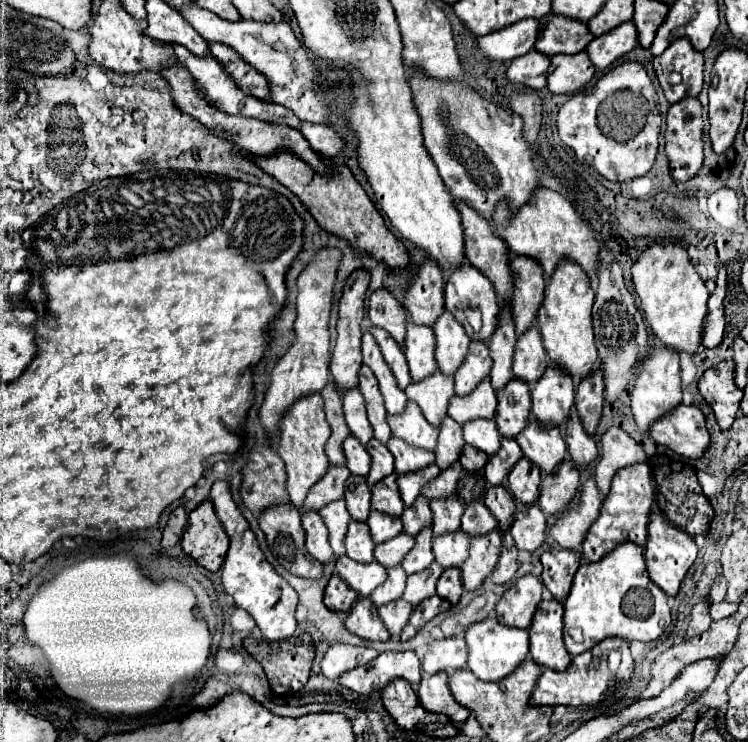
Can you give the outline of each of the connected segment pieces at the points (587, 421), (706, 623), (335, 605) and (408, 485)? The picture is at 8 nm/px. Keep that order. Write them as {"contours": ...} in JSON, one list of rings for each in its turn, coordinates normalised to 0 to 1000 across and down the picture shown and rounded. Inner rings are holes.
{"contours":[[[[794,499],[786,509],[781,509],[770,526],[770,555],[778,566],[781,580],[789,588],[794,588],[805,563],[805,547],[807,547],[805,528],[807,528],[807,518],[802,499]]],[[[933,811],[928,819],[925,819],[925,836],[922,836],[922,844],[920,844],[920,852],[914,860],[922,860],[922,857],[930,857],[941,849],[949,846],[949,827],[947,827],[947,814],[944,811]]],[[[449,774],[441,779],[436,798],[433,798],[433,811],[447,825],[468,825],[468,819],[476,814],[479,806],[481,801],[476,801],[476,795],[460,787]]],[[[572,628],[572,633],[559,633],[556,639],[543,639],[540,644],[532,644],[532,655],[535,655],[535,666],[540,671],[540,682],[551,682],[556,677],[556,671],[564,666],[564,658],[580,647],[588,639],[586,628]]]]}

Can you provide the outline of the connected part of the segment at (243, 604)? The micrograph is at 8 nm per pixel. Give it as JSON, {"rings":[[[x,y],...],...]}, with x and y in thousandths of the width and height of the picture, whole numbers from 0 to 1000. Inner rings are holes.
{"rings":[[[291,647],[283,655],[281,674],[286,679],[286,687],[289,687],[291,698],[294,698],[302,720],[307,722],[307,739],[305,739],[305,747],[302,747],[299,760],[294,765],[297,768],[297,790],[299,790],[299,795],[313,806],[318,819],[326,819],[342,836],[342,841],[350,849],[350,857],[356,863],[366,865],[366,863],[388,860],[393,854],[393,846],[396,846],[393,822],[396,822],[396,814],[398,814],[398,801],[356,757],[350,741],[345,739],[345,728],[342,728],[340,717],[334,714],[326,693],[318,687],[318,682],[310,674],[307,652],[302,647]]]}

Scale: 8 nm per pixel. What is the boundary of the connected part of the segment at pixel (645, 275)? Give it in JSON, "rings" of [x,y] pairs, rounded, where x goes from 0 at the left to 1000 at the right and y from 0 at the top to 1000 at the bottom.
{"rings":[[[880,326],[866,332],[845,358],[845,380],[856,399],[856,415],[877,456],[896,472],[930,477],[939,466],[941,434],[947,426],[947,391],[922,356],[917,337],[904,329]]]}

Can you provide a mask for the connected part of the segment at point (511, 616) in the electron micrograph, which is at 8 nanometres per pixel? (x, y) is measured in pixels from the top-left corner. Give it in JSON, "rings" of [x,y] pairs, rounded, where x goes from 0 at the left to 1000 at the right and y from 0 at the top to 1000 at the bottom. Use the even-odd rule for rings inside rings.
{"rings":[[[709,774],[698,776],[684,792],[679,792],[671,801],[663,817],[666,838],[687,846],[709,846],[714,825],[722,814],[722,801],[725,801],[722,779],[714,779]]]}

